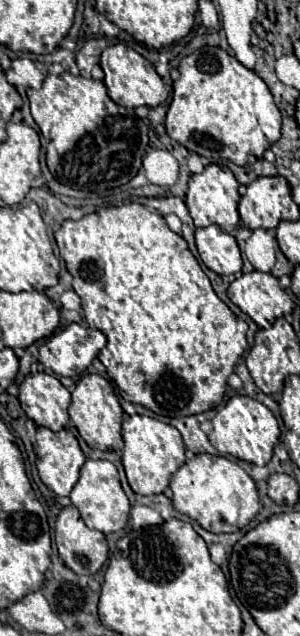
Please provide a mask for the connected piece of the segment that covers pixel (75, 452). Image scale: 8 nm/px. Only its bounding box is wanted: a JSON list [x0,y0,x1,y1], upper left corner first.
[34,428,86,496]

